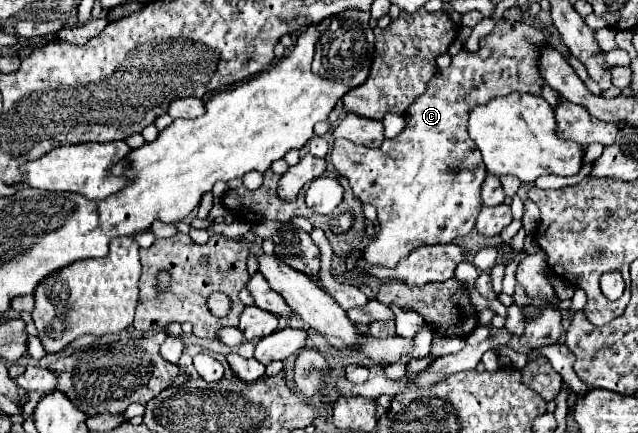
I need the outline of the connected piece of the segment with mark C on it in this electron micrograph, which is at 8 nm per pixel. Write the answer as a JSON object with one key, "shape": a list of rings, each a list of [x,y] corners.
{"shape":[[[499,21],[495,29],[479,41],[477,53],[459,51],[447,69],[437,71],[437,75],[427,83],[425,95],[421,95],[405,111],[405,129],[395,139],[383,139],[381,147],[361,147],[359,143],[349,143],[347,139],[337,139],[331,151],[331,163],[339,175],[349,179],[353,195],[371,203],[377,209],[379,231],[369,239],[363,261],[369,267],[397,267],[397,263],[415,251],[417,247],[431,243],[451,243],[475,227],[477,215],[481,211],[481,183],[487,175],[481,153],[467,133],[467,117],[475,105],[487,103],[497,95],[507,95],[513,91],[541,95],[541,85],[545,83],[539,75],[535,57],[537,43],[547,41],[547,31],[539,31],[533,25]]]}

